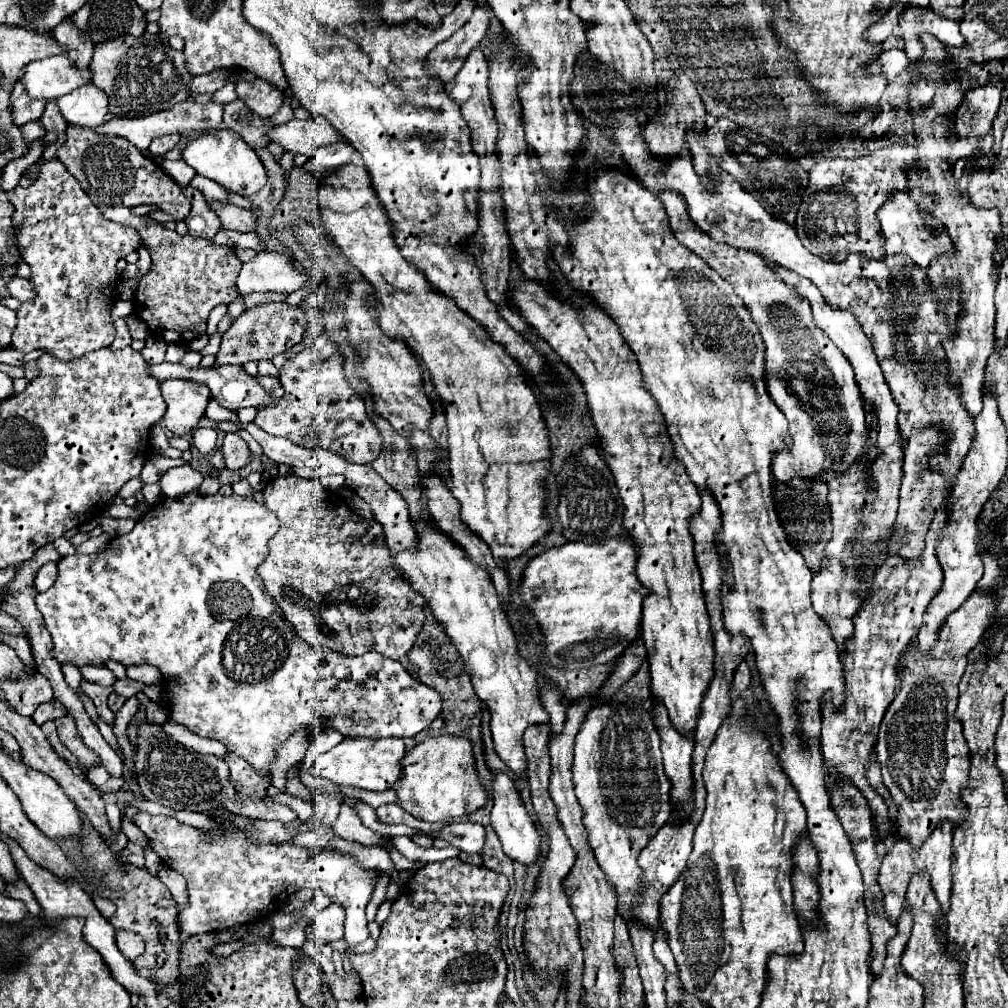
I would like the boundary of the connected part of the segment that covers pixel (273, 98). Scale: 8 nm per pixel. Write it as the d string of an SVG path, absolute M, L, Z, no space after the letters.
M265 80L239 82L237 96L261 118L273 116L283 104L283 92L277 92L277 88L273 88L271 84L265 84Z

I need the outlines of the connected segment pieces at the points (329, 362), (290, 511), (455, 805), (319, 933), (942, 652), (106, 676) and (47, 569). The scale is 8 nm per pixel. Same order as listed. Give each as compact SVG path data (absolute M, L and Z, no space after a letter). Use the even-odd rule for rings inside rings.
M325 334L317 336L311 346L287 360L281 368L279 380L285 394L277 406L257 412L255 424L259 428L271 436L289 438L301 446L321 446L355 464L371 464L379 456L383 438L375 424L365 416L363 398L349 390L343 372L343 358Z
M295 474L269 480L263 500L265 508L277 514L281 528L269 540L269 556L261 564L259 576L297 634L311 646L325 646L347 656L375 650L387 658L401 660L413 648L423 628L425 600L401 580L397 566L391 564L389 550L383 544L381 524L361 518L345 500L335 500L331 492L319 486L319 480L299 478Z
M435 736L411 748L401 764L401 778L397 782L397 804L425 822L441 822L449 818L469 816L487 804L487 794L479 784L473 768L471 742L463 736Z
M331 904L327 908L323 908L317 916L317 920L313 922L313 934L317 938L321 938L323 942L335 942L343 938L343 920L345 920L345 912L339 904Z
M973 592L959 610L947 616L939 642L929 656L921 656L913 648L901 658L899 692L881 720L875 752L881 762L883 782L899 808L901 836L913 848L921 848L943 820L959 826L967 816L961 790L967 786L971 754L961 732L961 722L955 718L957 684L965 672L967 654L981 642L991 614L993 598Z
M84 666L80 668L80 673L82 679L89 680L89 682L95 682L99 686L113 686L115 682L115 676L109 668L105 667L96 667L96 666Z
M45 564L37 570L35 574L35 580L33 580L33 586L39 590L39 592L45 592L57 578L57 566L55 564Z

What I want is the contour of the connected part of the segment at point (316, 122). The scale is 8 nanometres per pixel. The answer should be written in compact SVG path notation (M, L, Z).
M309 118L309 120L289 120L285 124L273 126L267 132L269 140L279 144L283 150L293 154L305 154L307 158L315 156L319 146L327 146L337 142L339 132L325 118Z

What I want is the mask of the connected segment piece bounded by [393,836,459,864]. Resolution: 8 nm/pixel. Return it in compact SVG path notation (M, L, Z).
M395 836L393 838L393 846L409 860L409 862L435 862L435 860L445 860L445 858L453 858L457 856L457 848L447 846L447 848L421 848L417 846L409 836Z

